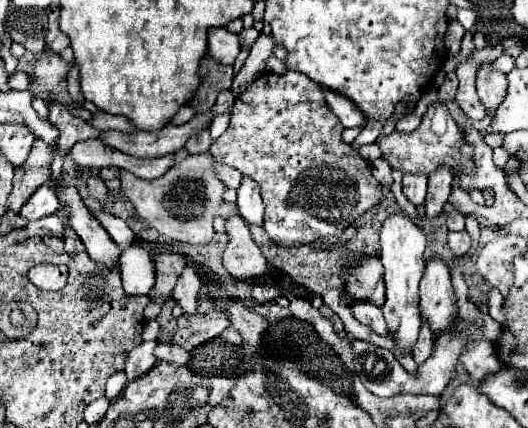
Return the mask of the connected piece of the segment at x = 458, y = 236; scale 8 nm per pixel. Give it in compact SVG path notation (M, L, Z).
M449 231L449 247L453 249L455 255L465 255L471 247L473 239L469 237L467 231Z

